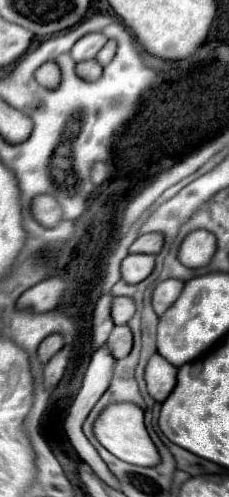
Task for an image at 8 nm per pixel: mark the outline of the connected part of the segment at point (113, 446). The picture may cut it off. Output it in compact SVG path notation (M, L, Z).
M113 403L109 405L93 423L93 435L95 439L115 457L121 461L127 461L131 465L141 465L141 467L151 467L159 463L159 453L145 429L143 423L143 411L133 405L133 403Z

